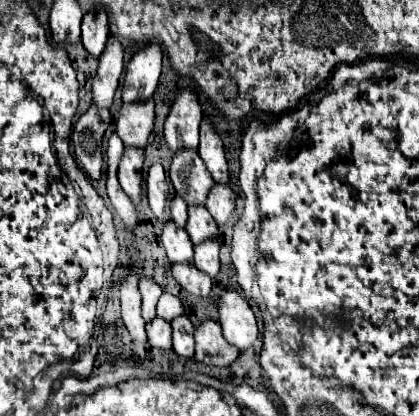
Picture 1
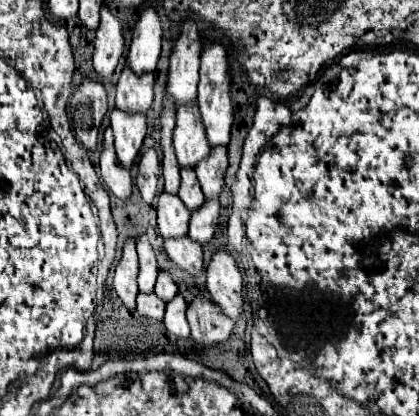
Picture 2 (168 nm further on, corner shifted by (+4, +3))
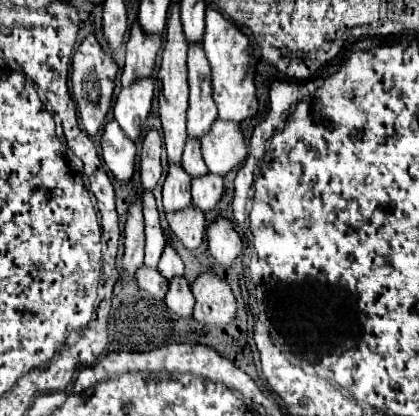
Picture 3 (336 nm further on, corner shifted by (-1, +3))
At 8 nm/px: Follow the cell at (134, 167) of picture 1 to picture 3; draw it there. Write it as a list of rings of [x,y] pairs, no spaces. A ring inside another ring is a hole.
[[[152,79],[136,81],[136,85],[122,89],[114,103],[114,119],[120,123],[120,127],[132,141],[138,141],[138,137],[142,135],[142,129],[150,113],[152,93],[154,93]]]

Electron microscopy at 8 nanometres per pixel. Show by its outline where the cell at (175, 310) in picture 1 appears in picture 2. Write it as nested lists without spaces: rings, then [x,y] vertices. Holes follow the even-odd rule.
[[[159,271],[157,283],[155,283],[155,295],[163,301],[169,301],[177,295],[177,285],[175,285],[175,281],[171,279],[171,275],[167,271]]]

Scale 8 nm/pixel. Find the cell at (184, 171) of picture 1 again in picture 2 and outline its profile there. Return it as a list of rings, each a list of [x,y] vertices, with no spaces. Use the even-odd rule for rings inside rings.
[[[197,101],[195,105],[183,105],[183,109],[179,109],[173,145],[181,167],[195,167],[203,157],[209,155],[211,149],[207,133],[203,133],[203,123],[199,121]]]

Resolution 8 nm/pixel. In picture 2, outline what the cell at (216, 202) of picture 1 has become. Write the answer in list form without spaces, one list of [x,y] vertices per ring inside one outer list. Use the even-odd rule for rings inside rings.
[[[215,147],[211,149],[211,153],[199,161],[199,165],[195,167],[197,171],[197,179],[201,183],[201,189],[205,193],[207,199],[219,197],[219,193],[223,191],[225,185],[225,171],[227,171],[227,147]]]

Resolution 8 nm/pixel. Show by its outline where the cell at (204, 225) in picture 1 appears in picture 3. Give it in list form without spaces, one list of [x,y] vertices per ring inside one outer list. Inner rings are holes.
[[[192,139],[186,141],[186,149],[184,149],[184,157],[182,157],[182,169],[192,179],[208,175],[208,169],[202,161],[202,155],[200,155],[200,143],[198,141],[192,141]]]

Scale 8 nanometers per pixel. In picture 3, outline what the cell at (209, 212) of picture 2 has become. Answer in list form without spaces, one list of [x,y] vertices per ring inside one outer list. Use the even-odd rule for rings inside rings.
[[[200,177],[200,181],[192,181],[192,205],[202,213],[210,213],[216,209],[222,199],[222,177]]]

